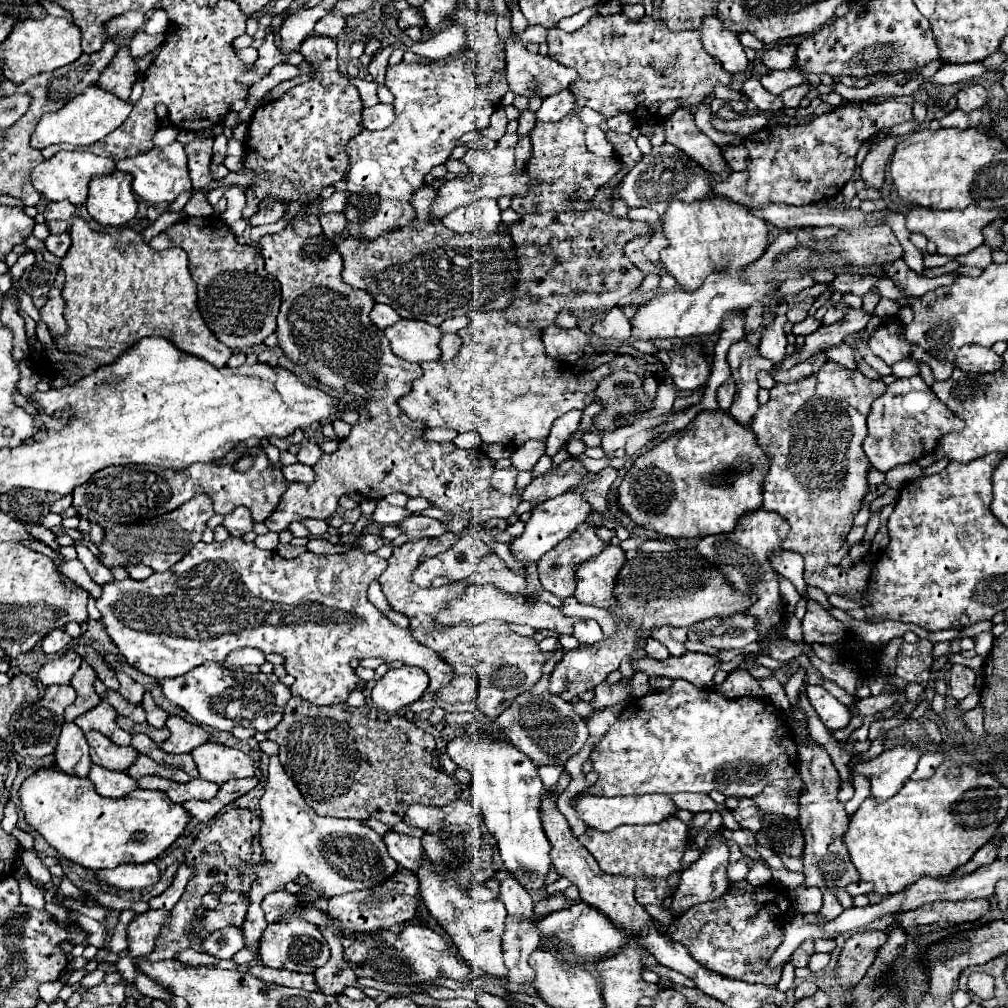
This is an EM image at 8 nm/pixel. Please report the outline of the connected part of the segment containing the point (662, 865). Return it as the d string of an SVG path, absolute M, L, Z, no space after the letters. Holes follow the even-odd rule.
M672 816L664 820L664 824L654 826L618 826L612 832L598 832L598 830L586 830L578 836L578 842L588 848L588 852L596 858L602 872L608 874L620 874L620 876L632 876L636 880L636 900L642 906L648 904L662 904L666 896L672 894L672 890L666 884L666 876L670 876L676 870L682 870L680 860L684 850L688 848L688 840L684 840L684 832L688 826ZM644 876L656 876L656 888L648 888L644 884Z

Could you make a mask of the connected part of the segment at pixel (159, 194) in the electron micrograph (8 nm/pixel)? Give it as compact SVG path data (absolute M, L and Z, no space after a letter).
M172 142L170 146L164 146L164 148L154 146L146 154L124 158L118 162L118 168L132 174L134 192L150 204L172 204L178 198L178 194L192 190L190 174L188 174L188 156L180 142Z

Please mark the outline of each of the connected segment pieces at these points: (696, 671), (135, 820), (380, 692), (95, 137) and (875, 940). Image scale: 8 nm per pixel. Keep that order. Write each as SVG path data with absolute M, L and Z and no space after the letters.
M686 652L680 658L670 656L668 660L654 660L654 658L642 658L634 660L632 668L636 672L644 672L648 676L666 676L666 678L684 678L698 688L712 686L712 676L718 670L720 660L716 656L700 654L700 652Z
M42 768L28 776L18 792L20 796L20 810L24 812L26 822L42 834L42 838L58 850L60 856L90 868L90 870L100 870L100 868L114 868L124 862L150 862L156 860L186 828L190 816L184 810L182 804L174 804L166 792L160 790L136 790L134 796L124 796L124 798L104 798L96 792L94 784L88 778L80 776L70 776L60 772L58 768Z
M400 666L388 670L372 688L372 702L384 712L398 712L400 708L420 700L428 688L428 674L414 666Z
M92 84L92 86L84 88L82 94L72 98L60 112L40 118L40 122L32 134L32 146L40 148L40 150L50 144L62 144L62 142L74 144L74 146L90 146L94 142L102 140L104 136L108 136L110 132L114 132L118 126L122 126L124 120L128 118L130 110L132 110L130 100L120 100L112 92L100 88L98 84Z
M868 930L868 932L858 932L850 936L842 948L838 968L836 968L836 978L844 988L856 986L866 970L872 966L880 946L888 940L888 934L882 930Z

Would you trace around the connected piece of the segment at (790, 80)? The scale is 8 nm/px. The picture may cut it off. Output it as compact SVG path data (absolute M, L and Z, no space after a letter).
M788 68L788 70L774 70L772 74L762 76L760 82L762 82L762 86L764 86L770 94L780 96L784 90L788 90L788 88L792 88L792 86L804 84L806 78L802 76L802 72L800 72L798 68Z

